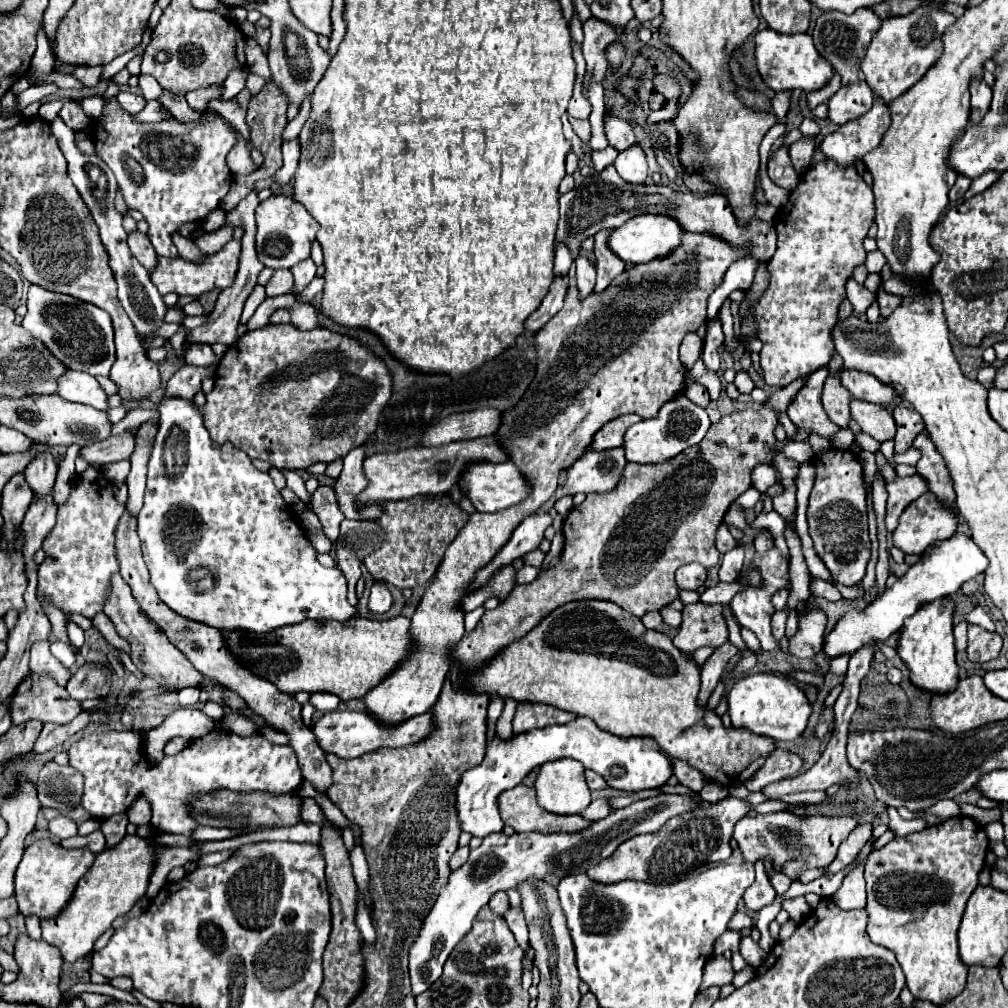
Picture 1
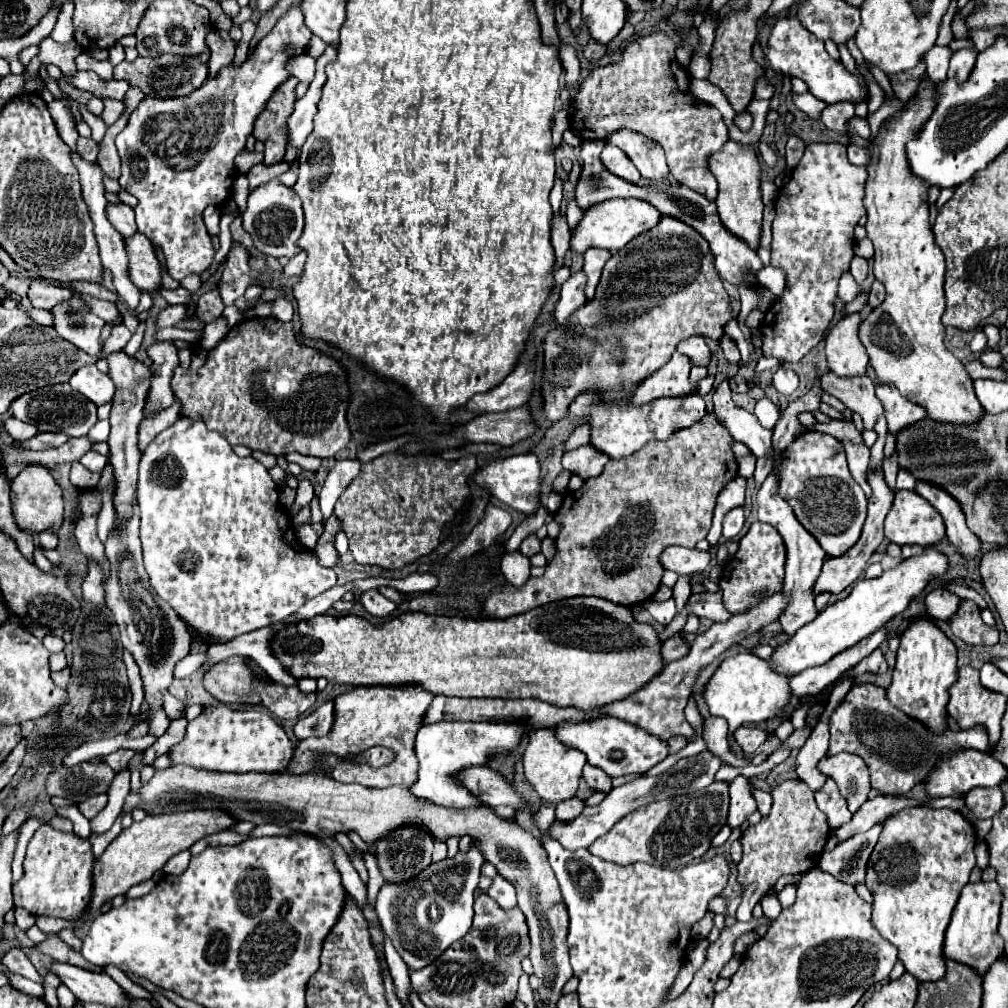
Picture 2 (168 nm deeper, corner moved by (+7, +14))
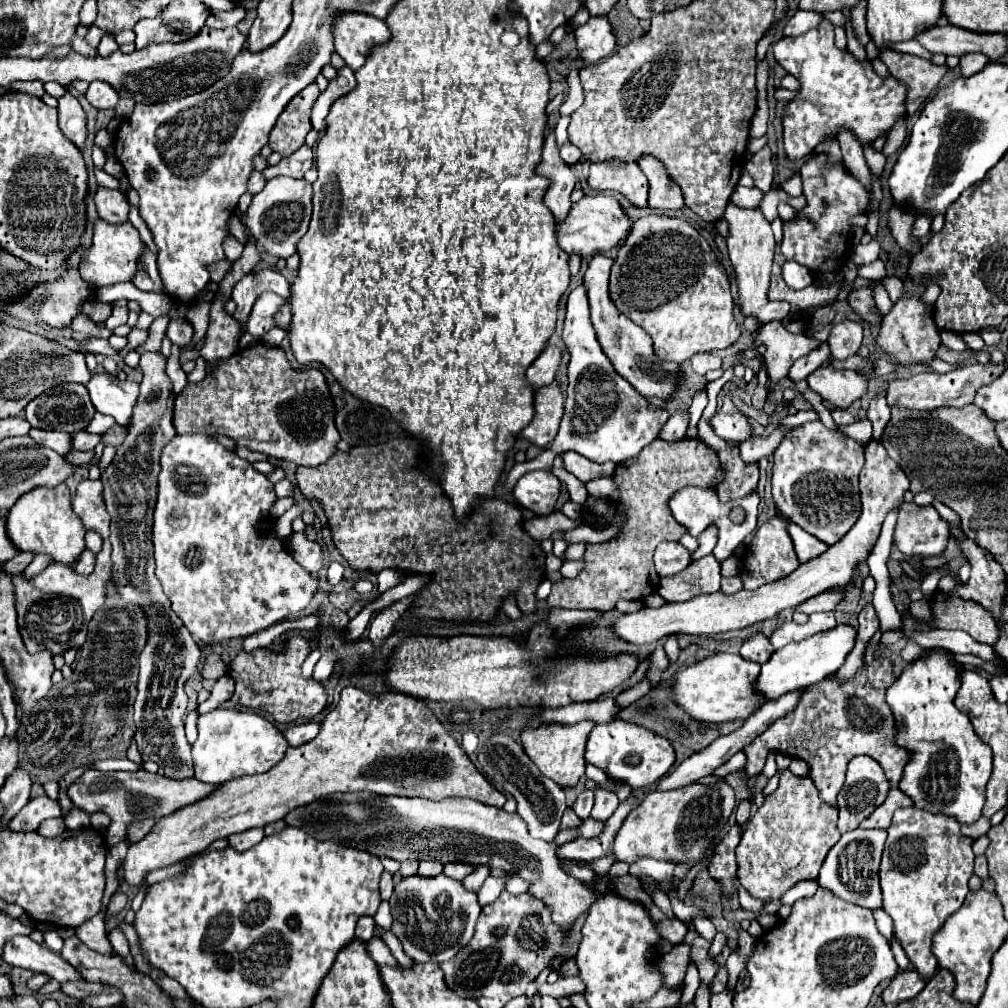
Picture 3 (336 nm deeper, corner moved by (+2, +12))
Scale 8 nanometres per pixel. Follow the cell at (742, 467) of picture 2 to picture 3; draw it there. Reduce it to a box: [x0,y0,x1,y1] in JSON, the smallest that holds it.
[738,428,788,462]

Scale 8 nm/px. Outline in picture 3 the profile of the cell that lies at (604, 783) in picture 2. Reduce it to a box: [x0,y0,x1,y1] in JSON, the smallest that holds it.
[590,788,620,822]

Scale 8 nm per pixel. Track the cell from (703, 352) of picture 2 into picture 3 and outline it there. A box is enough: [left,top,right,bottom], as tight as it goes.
[690,352,722,374]

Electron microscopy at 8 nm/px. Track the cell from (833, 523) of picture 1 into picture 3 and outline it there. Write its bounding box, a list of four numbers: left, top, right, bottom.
[772,420,864,546]

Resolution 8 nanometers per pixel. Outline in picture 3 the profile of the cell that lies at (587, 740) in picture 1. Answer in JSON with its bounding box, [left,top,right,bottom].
[584,720,676,790]

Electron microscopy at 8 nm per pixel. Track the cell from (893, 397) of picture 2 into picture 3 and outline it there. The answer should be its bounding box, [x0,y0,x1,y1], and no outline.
[886,364,1006,410]

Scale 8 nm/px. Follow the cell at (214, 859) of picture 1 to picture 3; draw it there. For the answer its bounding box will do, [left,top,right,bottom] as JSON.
[354,916,374,942]

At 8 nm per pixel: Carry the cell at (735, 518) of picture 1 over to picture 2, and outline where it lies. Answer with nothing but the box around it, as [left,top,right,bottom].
[707,476,745,546]

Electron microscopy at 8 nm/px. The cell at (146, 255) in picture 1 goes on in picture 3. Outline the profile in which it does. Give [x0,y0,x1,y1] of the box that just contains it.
[94,186,128,224]

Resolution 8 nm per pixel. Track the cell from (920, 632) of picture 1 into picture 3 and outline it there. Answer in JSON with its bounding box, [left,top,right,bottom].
[886,650,992,824]

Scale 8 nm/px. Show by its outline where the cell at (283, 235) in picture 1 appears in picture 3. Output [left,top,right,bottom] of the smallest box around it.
[246,176,312,258]

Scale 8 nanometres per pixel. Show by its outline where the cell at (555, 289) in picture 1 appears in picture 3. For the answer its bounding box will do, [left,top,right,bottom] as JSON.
[536,132,574,220]

